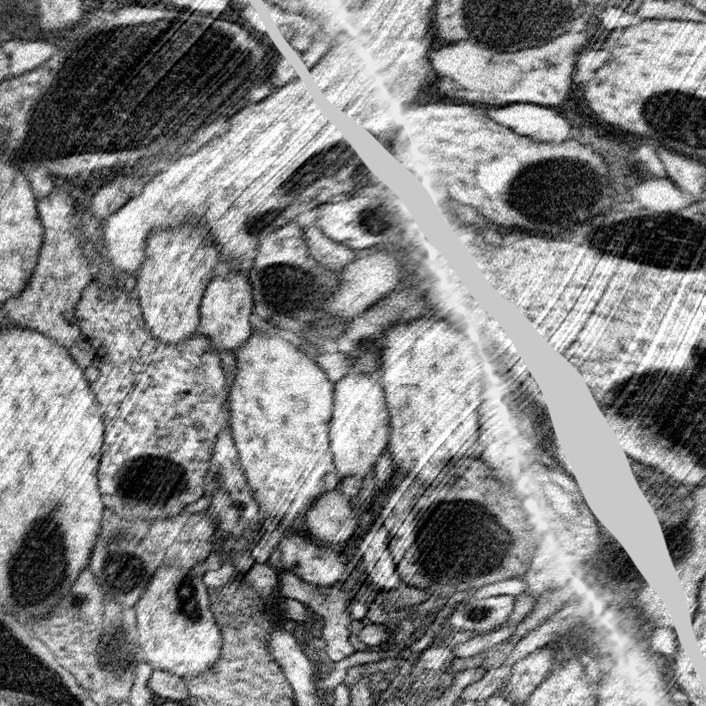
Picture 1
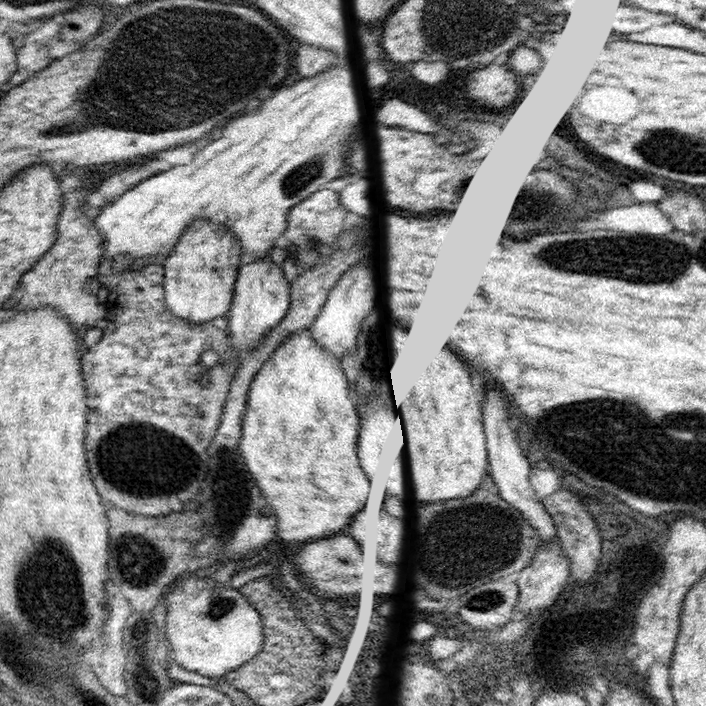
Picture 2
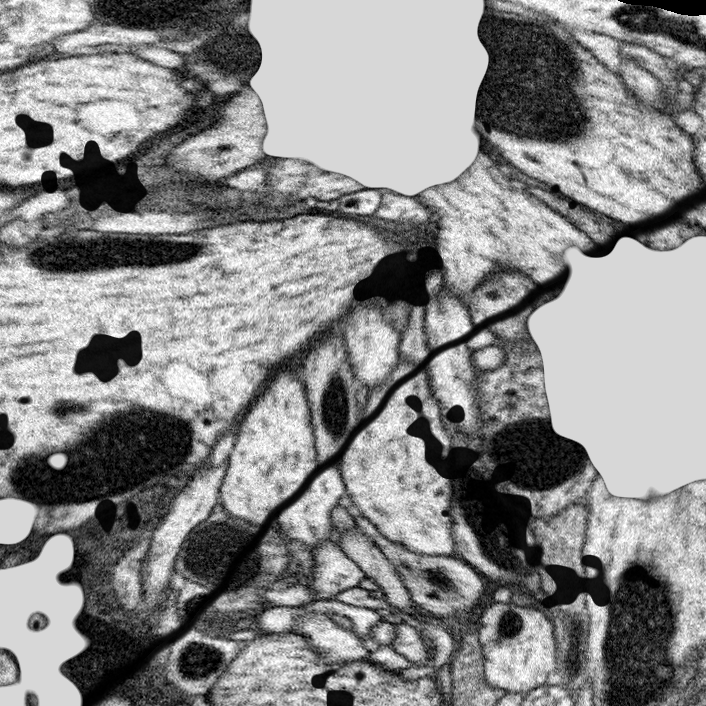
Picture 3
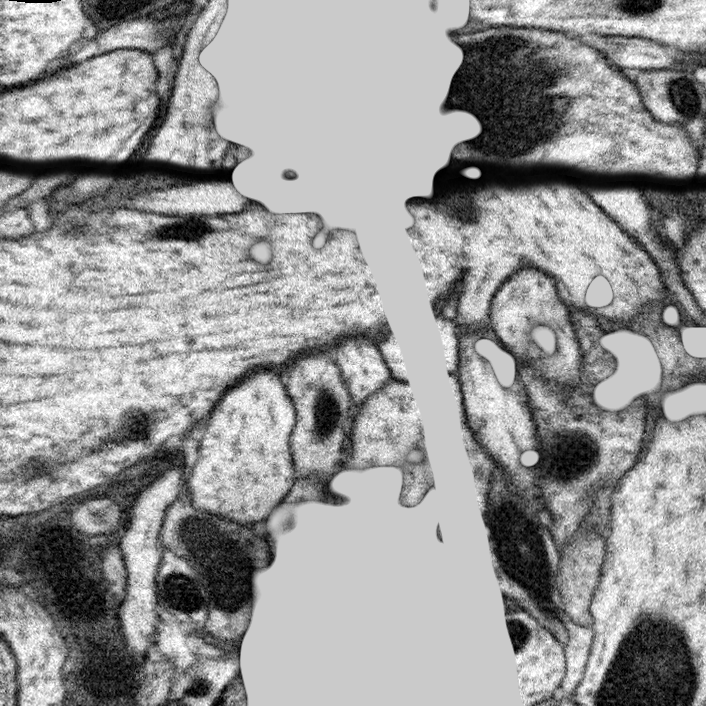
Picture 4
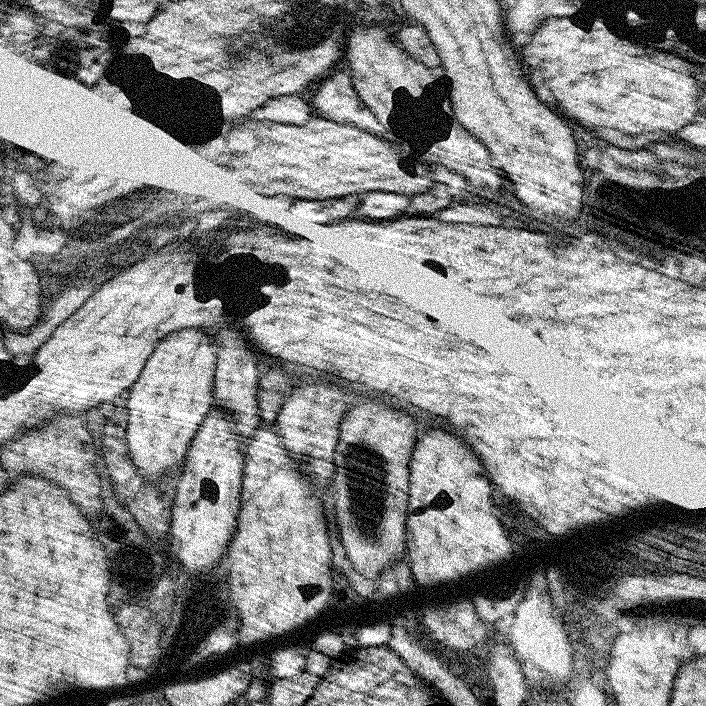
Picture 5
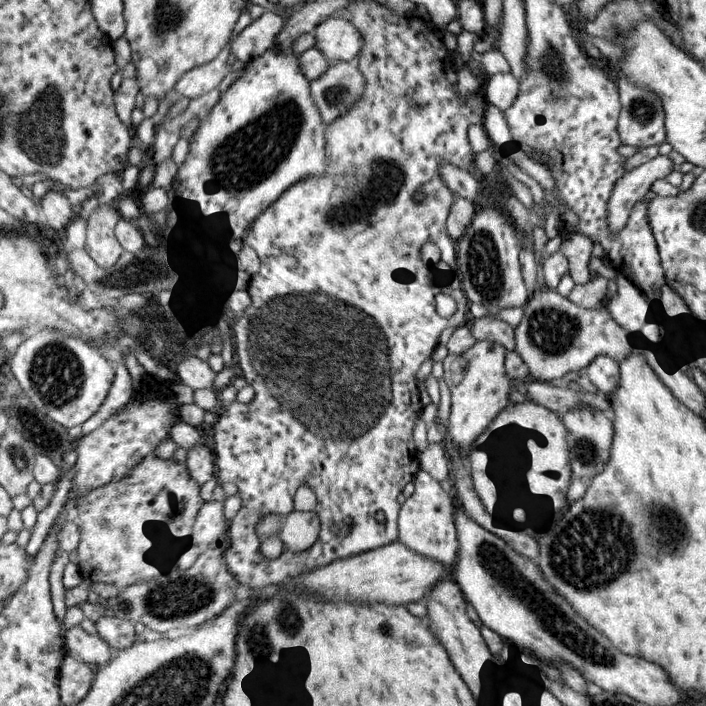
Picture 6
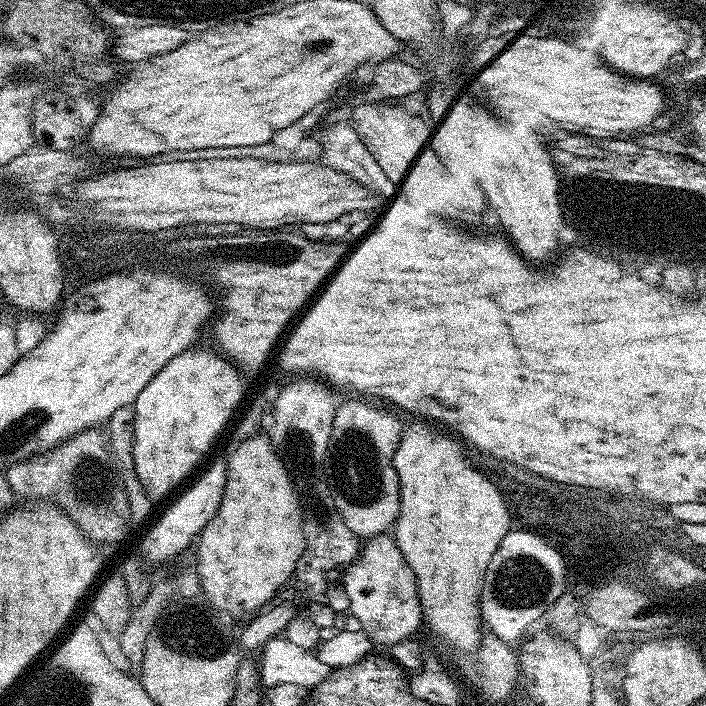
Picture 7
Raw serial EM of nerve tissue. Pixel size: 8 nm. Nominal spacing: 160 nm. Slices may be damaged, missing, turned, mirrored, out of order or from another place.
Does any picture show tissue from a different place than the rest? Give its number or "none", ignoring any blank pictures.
6

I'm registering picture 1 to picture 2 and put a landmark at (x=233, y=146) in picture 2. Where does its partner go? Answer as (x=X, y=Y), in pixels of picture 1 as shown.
(x=210, y=168)

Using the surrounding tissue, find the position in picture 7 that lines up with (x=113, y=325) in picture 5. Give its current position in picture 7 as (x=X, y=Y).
(x=133, y=297)

